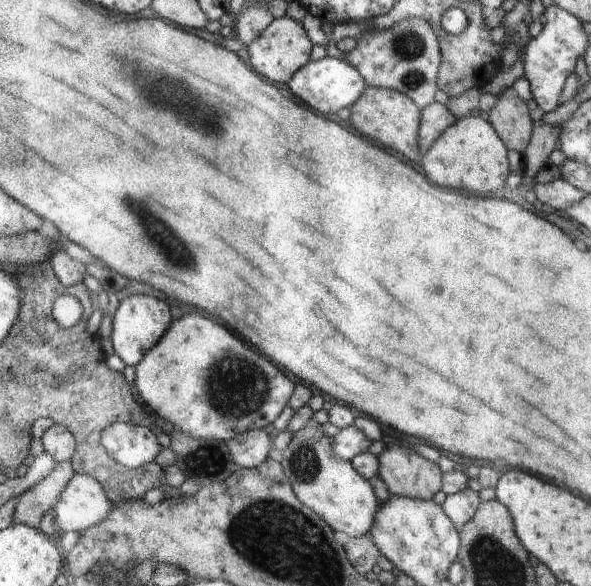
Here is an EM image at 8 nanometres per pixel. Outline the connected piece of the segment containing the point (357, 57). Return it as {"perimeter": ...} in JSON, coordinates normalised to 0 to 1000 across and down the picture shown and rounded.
{"perimeter":[[[690,31],[650,53],[619,53],[604,65],[602,80],[587,92],[589,106],[611,125],[621,147],[673,154],[699,167],[714,186],[734,172],[734,135],[745,114],[746,94],[738,60],[717,32]]]}

